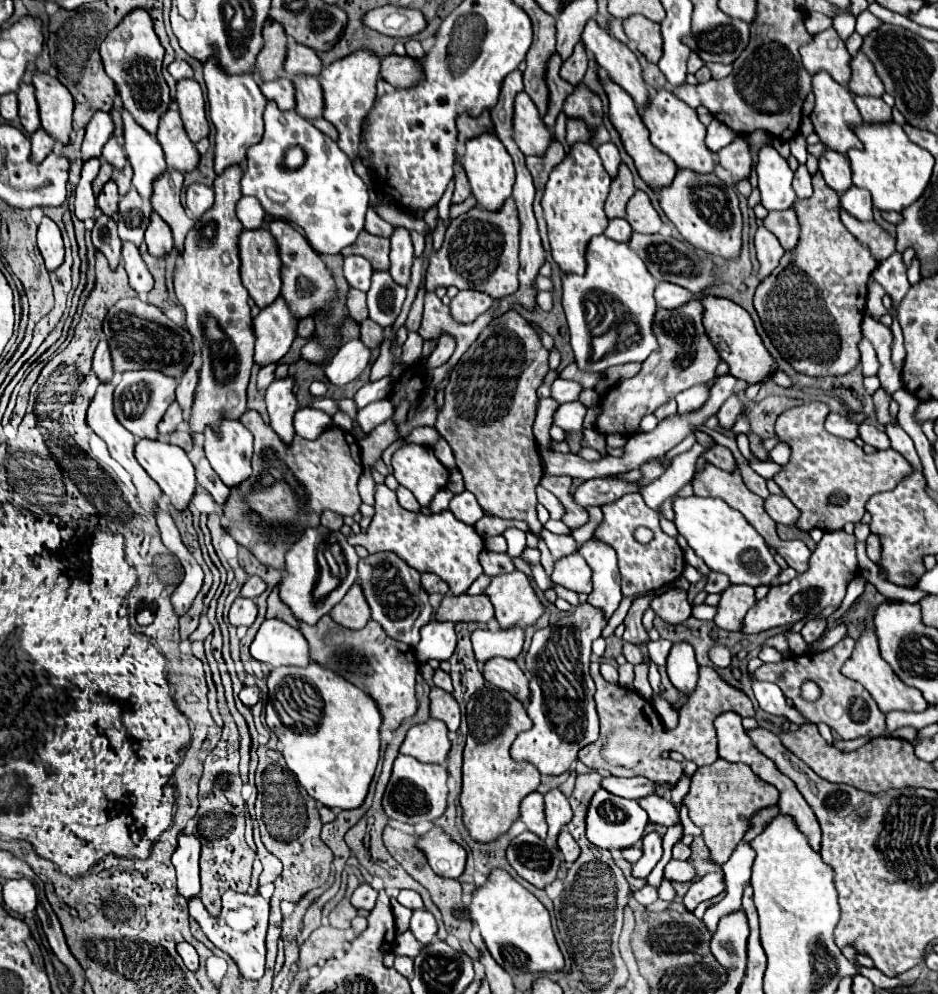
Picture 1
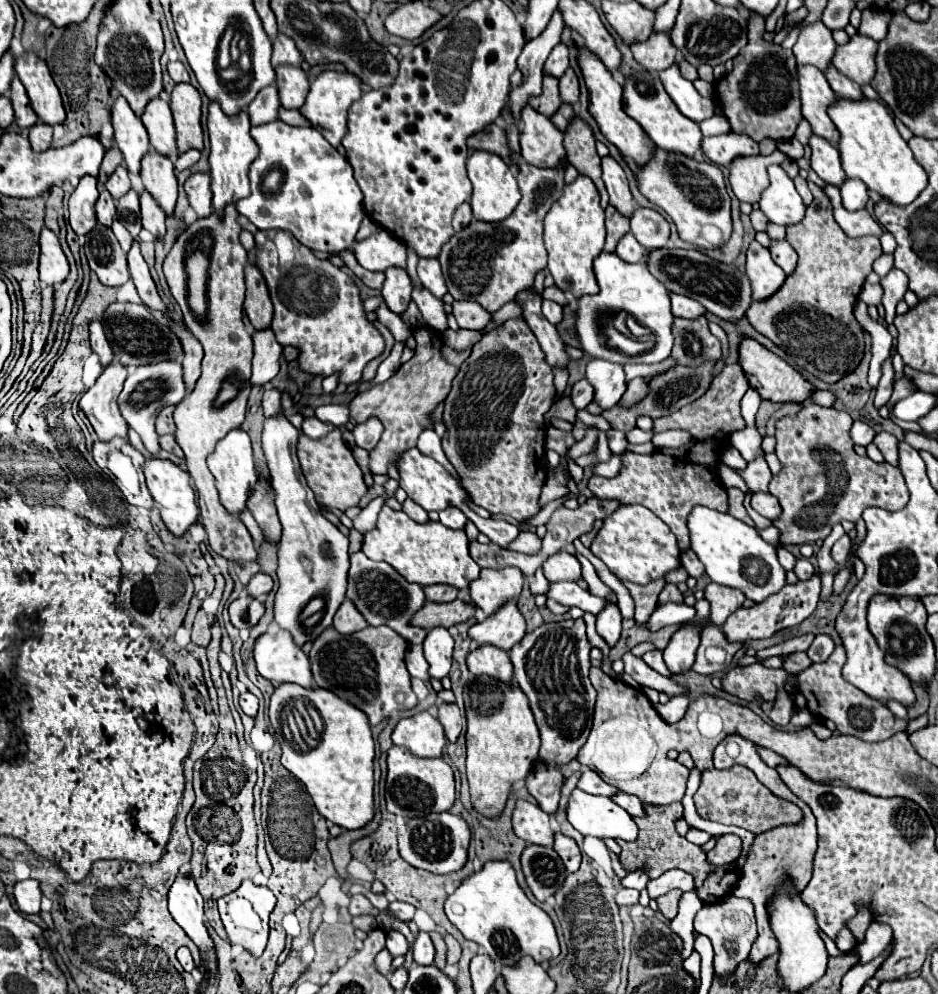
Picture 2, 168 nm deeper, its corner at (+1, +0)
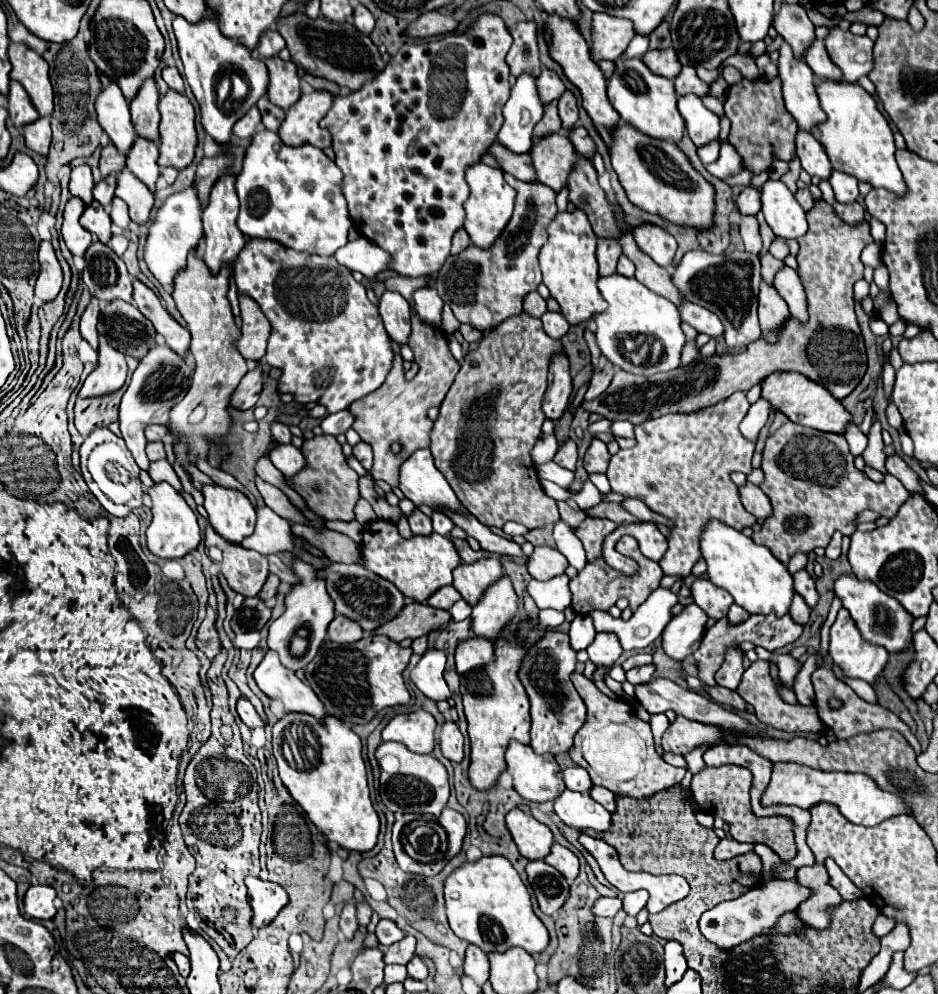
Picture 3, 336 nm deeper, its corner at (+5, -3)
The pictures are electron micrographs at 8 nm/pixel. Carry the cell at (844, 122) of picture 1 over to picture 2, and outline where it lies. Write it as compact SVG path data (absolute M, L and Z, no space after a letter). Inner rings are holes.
M798 67L798 83L800 83L802 115L810 123L812 133L836 145L838 129L826 113L828 107L836 101L836 93L824 79L824 73L816 67Z

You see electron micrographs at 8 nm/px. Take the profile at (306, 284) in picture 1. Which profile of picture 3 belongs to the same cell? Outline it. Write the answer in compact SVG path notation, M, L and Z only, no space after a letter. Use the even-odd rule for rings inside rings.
M252 238L234 262L234 282L240 294L248 294L260 304L272 324L268 356L264 356L264 360L282 370L278 380L280 392L294 394L302 404L320 402L328 412L340 412L384 382L392 364L390 338L378 318L378 308L366 298L366 288L356 282L346 266L340 266L334 256L294 252L292 248L282 248L276 240ZM368 320L374 320L374 328L370 328Z

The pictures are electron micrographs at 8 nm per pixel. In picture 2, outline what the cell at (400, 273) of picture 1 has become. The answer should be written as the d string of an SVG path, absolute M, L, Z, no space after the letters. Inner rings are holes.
M392 267L386 271L386 281L382 287L382 297L388 305L390 311L394 311L396 315L402 315L408 309L410 303L410 293L412 293L412 285L410 279L404 271Z

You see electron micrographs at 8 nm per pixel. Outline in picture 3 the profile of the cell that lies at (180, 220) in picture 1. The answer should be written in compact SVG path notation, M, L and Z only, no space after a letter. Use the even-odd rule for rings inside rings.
M138 138L126 158L128 170L142 180L150 192L156 192L156 180L160 176L160 166L158 166L158 144L146 138Z

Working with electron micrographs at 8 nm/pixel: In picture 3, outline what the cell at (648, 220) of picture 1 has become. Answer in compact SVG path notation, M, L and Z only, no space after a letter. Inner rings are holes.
M646 222L644 226L634 228L634 236L638 246L660 266L668 268L672 266L672 258L676 252L676 240L672 234L668 234L662 226L656 226L652 222Z

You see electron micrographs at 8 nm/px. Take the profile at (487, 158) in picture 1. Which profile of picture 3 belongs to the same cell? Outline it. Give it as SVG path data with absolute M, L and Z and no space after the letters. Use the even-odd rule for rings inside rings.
M482 162L466 168L466 182L470 186L470 196L464 202L464 210L466 210L464 228L466 228L472 244L490 246L500 236L500 230L504 230L504 226L508 224L508 220L512 216L516 190L506 184L500 168L486 166Z

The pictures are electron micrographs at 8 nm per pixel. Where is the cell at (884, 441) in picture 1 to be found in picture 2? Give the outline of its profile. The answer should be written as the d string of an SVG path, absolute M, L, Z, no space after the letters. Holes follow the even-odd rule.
M878 433L874 443L878 445L878 449L882 451L884 459L890 463L890 465L898 465L898 439L890 433Z

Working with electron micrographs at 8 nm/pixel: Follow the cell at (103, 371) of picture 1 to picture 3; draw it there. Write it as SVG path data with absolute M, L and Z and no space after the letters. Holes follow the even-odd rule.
M92 298L92 302L88 304L88 308L84 310L84 314L82 314L82 318L80 318L80 334L82 334L82 338L84 338L94 350L98 350L96 322L98 322L98 300Z

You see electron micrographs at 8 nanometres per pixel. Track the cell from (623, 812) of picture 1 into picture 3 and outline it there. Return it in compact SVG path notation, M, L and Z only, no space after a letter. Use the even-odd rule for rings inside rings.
M564 790L554 800L554 812L558 818L576 830L610 830L612 828L612 814L592 800L588 794Z

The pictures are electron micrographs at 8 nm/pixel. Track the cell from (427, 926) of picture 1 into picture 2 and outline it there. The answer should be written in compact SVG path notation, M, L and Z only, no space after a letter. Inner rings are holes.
M418 933L414 945L412 945L412 955L418 965L432 965L434 963L434 945L430 941L428 933Z

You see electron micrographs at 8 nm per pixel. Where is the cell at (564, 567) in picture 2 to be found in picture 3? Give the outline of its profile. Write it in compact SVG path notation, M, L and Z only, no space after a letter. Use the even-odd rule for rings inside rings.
M548 546L534 548L534 554L528 560L528 572L536 580L550 580L558 574L564 574L568 568L568 560L556 550Z

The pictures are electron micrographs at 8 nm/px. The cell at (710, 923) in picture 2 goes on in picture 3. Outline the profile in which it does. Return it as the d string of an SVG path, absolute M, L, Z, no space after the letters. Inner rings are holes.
M796 880L766 882L760 888L750 888L746 894L742 894L736 900L720 902L712 910L704 912L700 918L700 932L704 934L706 940L714 942L718 946L718 950L732 950L732 948L740 946L742 942L748 942L752 938L764 934L764 930L768 930L776 924L776 918L780 914L784 914L784 910L794 910L806 896L808 896L808 892L804 888L800 888Z

